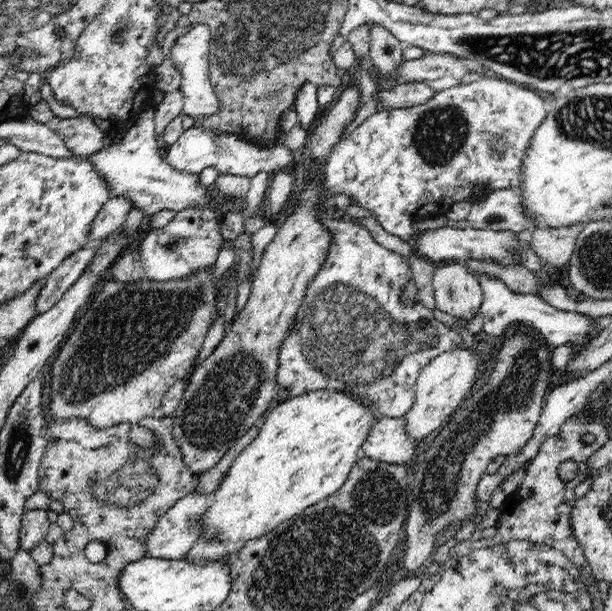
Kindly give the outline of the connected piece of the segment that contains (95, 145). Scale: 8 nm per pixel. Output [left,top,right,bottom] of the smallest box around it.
[55,115,109,156]

